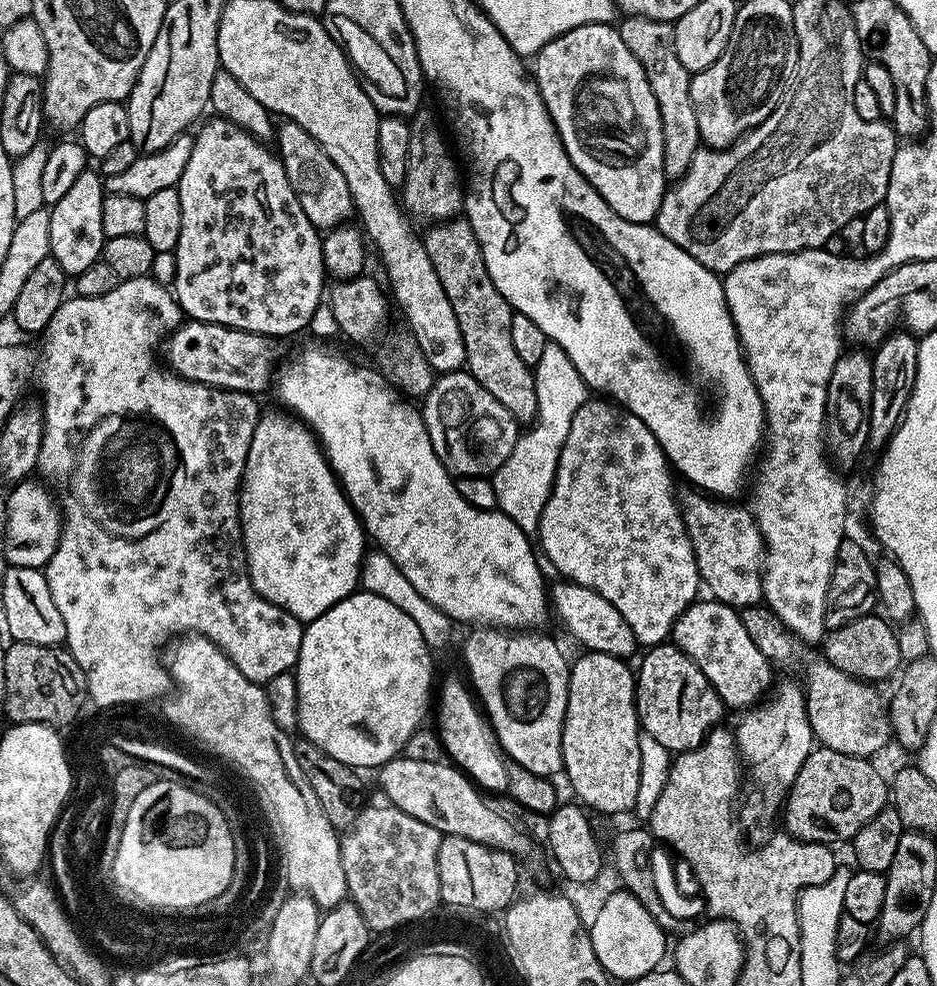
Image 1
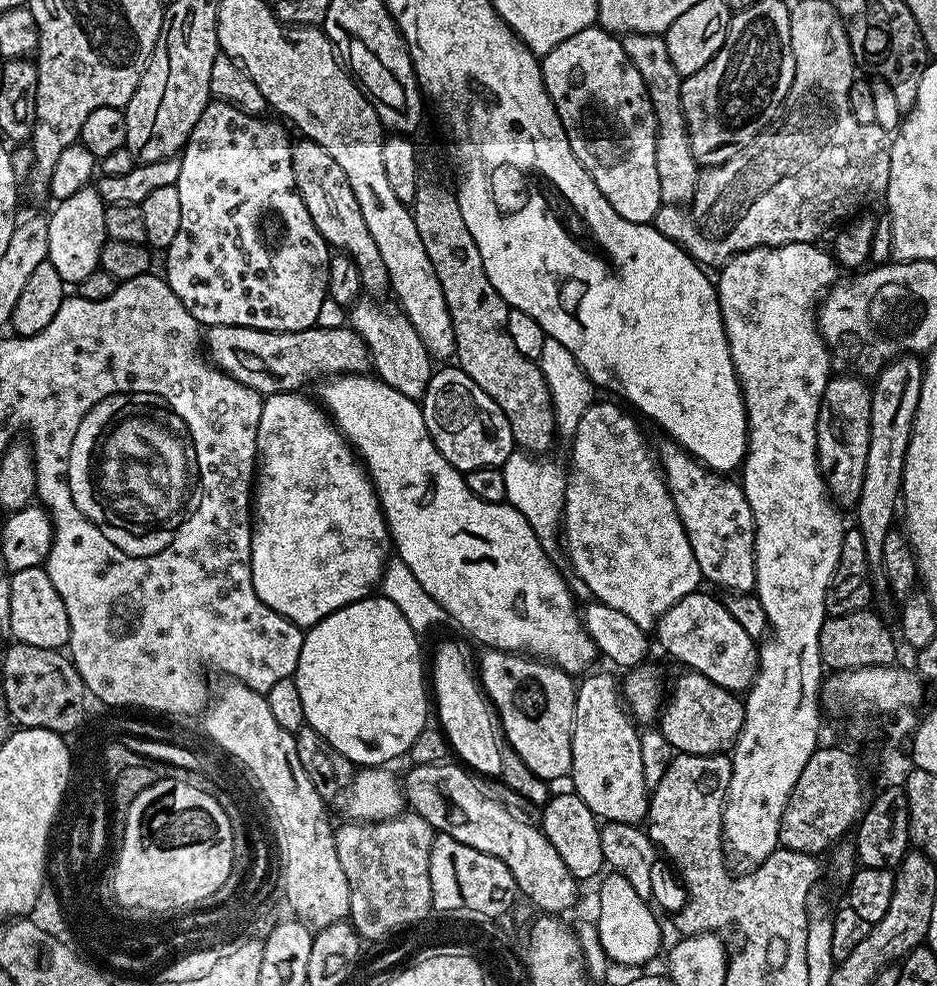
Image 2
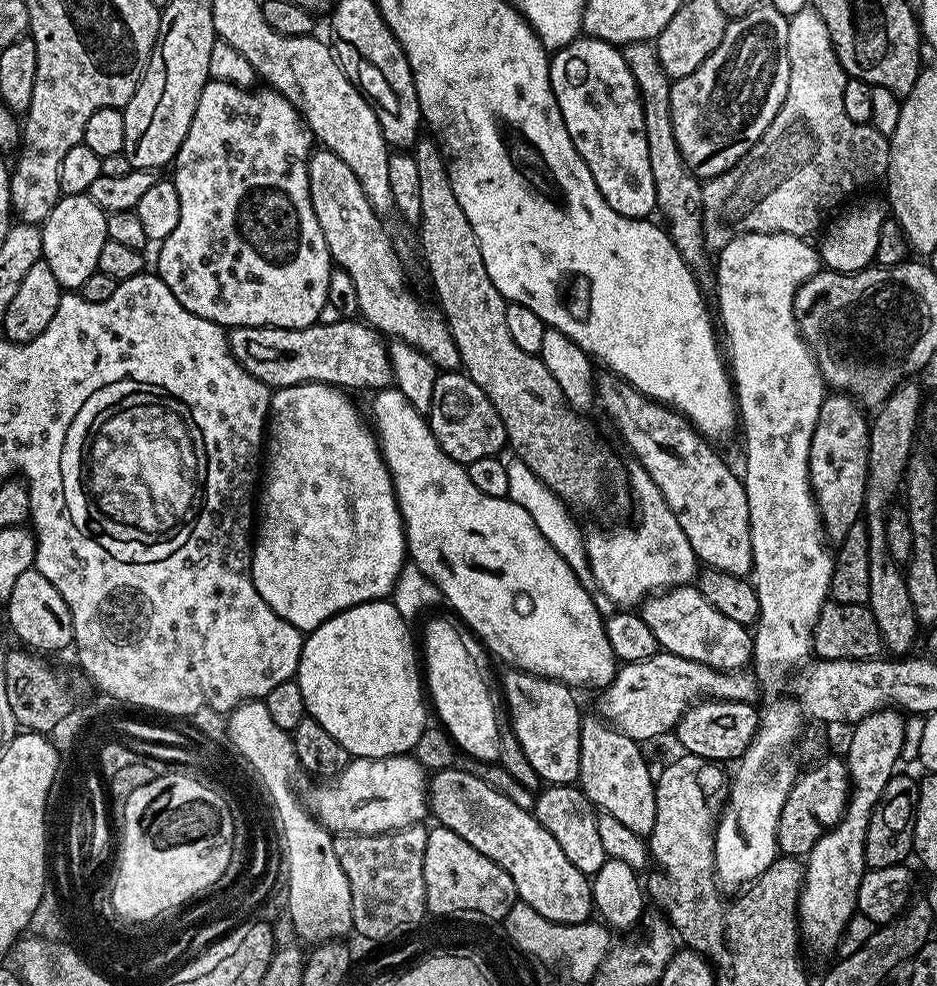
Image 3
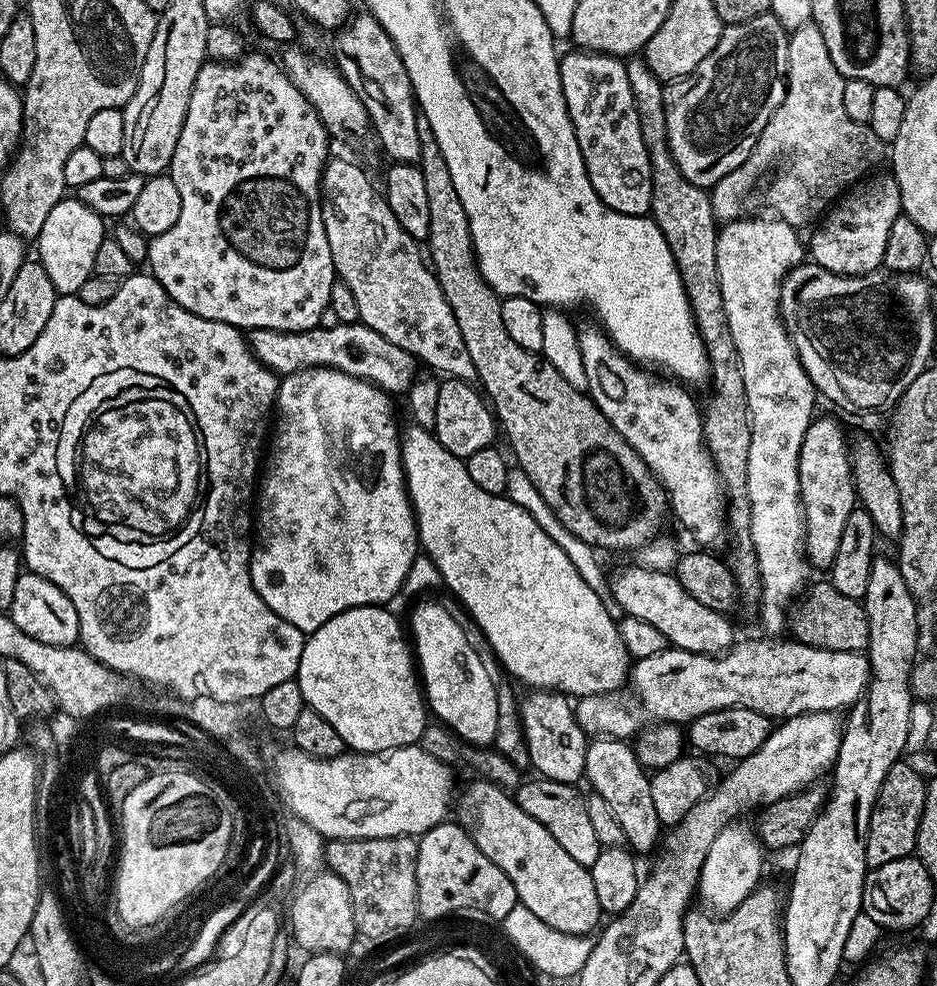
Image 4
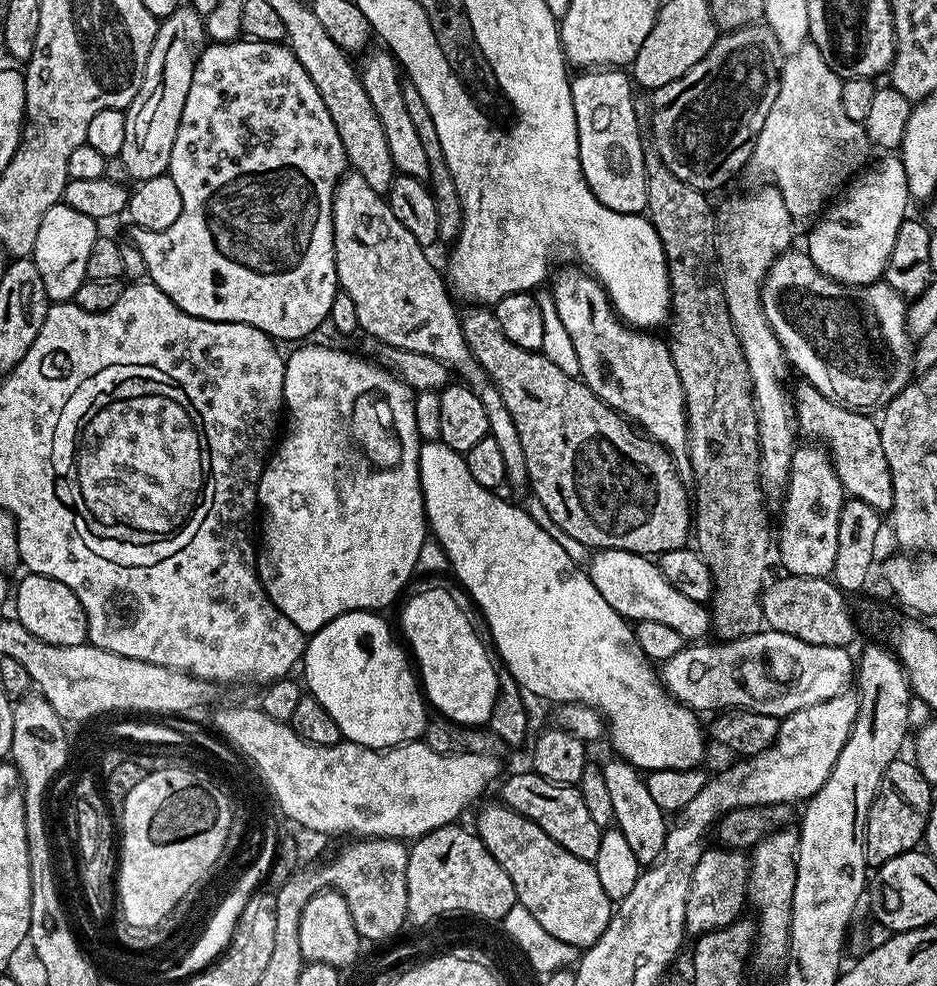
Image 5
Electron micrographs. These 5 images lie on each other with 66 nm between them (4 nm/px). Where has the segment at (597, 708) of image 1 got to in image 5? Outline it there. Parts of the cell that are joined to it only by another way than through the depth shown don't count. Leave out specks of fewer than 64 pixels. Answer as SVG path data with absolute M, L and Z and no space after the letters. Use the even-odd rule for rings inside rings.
M619 758L603 761L604 777L606 778L606 790L610 790L610 803L614 805L612 819L615 827L619 828L627 845L630 846L634 857L641 866L653 864L662 854L662 842L666 842L670 824L666 819L666 814L654 802L650 795L647 779L638 771L633 764L626 763Z

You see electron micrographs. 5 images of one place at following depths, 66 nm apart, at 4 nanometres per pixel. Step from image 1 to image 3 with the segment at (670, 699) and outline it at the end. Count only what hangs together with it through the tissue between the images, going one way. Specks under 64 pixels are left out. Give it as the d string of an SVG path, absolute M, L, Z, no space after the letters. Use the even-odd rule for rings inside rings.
M700 700L676 723L674 737L690 756L725 762L739 761L760 729L760 712L746 700Z

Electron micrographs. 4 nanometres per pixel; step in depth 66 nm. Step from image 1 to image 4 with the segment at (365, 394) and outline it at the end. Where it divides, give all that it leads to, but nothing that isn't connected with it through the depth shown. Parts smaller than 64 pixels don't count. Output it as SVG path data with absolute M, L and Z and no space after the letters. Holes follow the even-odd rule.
M408 426L405 432L403 429L400 457L404 463L404 483L408 486L408 498L412 502L412 512L416 515L419 547L422 549L423 555L429 556L434 562L434 566L438 566L443 587L445 589L448 587L460 599L457 601L484 632L485 638L492 648L492 655L498 661L500 668L513 681L521 680L522 683L529 684L527 686L529 689L559 692L569 698L601 696L607 692L621 691L630 680L630 657L622 642L619 623L613 616L606 614L606 606L602 606L598 594L594 594L594 590L590 590L590 586L586 586L582 574L578 574L578 570L574 570L570 558L566 558L566 550L562 550L562 546L558 546L558 542L554 542L554 538L550 538L550 534L546 534L546 530L542 530L542 526L538 526L538 522L534 522L534 518L530 518L530 514L526 514L526 510L522 510L522 506L518 506L513 500L508 499L507 495L486 494L486 490L474 486L464 465L464 460L443 448L429 429L415 426Z

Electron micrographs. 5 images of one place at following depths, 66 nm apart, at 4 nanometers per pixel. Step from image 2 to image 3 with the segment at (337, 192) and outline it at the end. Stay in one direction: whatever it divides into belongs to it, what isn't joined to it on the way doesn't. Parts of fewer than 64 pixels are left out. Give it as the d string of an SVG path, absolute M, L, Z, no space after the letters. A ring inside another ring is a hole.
M316 150L308 157L308 181L310 182L310 202L314 206L318 226L322 226L322 238L326 238L326 246L332 255L333 265L346 269L358 290L359 315L385 337L401 340L414 346L422 354L431 358L441 369L459 369L458 346L450 334L448 324L435 307L423 308L419 298L408 289L408 280L404 277L400 256L396 253L396 248L392 245L383 222L380 221L383 219L370 206L366 198L366 190L362 190L362 182L354 178L354 170L350 170L350 166L346 166L346 162L338 158L338 154L327 150Z

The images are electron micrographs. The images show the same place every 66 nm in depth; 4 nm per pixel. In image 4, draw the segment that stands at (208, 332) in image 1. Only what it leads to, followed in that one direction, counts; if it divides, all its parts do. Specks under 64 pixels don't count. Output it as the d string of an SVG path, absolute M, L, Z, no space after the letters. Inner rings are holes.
M362 323L335 324L329 328L319 326L306 332L275 332L254 328L247 333L248 347L262 364L277 374L297 372L303 368L333 368L359 380L370 382L389 394L407 393L418 378L418 361L402 346L394 346L390 338L382 338L378 330Z

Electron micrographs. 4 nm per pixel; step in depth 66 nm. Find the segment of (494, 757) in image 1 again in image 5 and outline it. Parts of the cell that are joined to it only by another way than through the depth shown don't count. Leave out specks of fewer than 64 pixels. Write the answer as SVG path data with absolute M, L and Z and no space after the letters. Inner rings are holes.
M428 588L405 602L400 628L406 644L408 639L427 703L457 726L487 725L499 692L498 668L492 665L493 657L490 652L488 657L488 648L478 640L476 629L466 622L461 602L444 588Z

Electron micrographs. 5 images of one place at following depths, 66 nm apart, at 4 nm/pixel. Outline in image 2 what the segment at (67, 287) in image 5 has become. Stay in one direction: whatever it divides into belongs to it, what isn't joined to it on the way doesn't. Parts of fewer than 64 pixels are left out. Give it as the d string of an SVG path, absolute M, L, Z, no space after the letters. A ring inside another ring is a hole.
M89 186L78 190L78 194L70 194L70 198L59 201L55 207L56 209L48 216L50 238L47 259L54 266L54 270L58 270L65 285L75 286L82 282L82 278L99 269L102 246L106 239L106 205L102 197L96 193L95 187Z

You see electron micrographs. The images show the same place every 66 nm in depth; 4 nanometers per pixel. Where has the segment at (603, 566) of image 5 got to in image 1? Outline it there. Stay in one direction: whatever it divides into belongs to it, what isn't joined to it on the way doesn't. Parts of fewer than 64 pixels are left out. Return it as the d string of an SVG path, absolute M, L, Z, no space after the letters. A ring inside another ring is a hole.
M711 598L697 599L674 622L670 640L706 674L729 709L751 709L769 695L774 684L774 666L766 654L754 646L750 634L746 634L746 626L742 626L740 612L730 605Z

